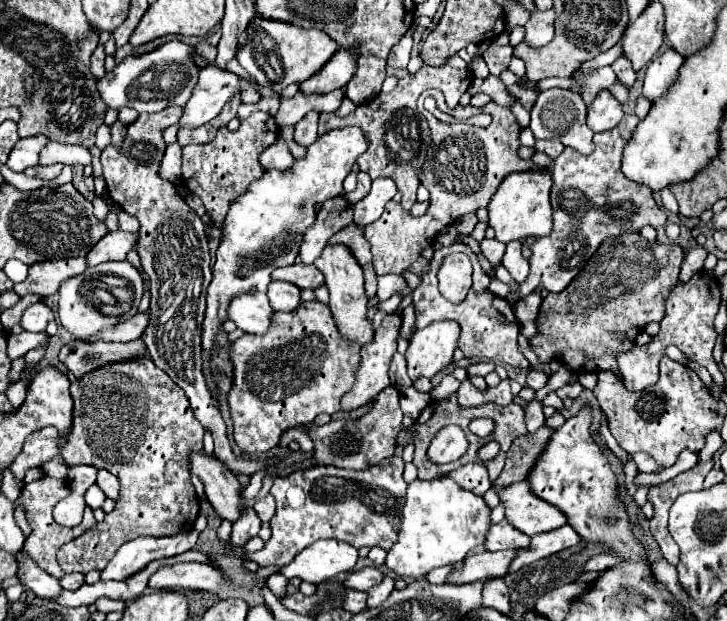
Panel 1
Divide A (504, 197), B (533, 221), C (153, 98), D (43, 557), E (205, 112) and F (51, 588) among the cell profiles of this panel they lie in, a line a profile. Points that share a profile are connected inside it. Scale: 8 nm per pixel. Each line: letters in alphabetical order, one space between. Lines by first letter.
A B
C
D
E
F

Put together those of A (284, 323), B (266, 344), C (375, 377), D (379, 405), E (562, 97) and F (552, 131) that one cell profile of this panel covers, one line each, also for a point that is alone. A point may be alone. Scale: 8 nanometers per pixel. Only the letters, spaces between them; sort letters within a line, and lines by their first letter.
A B
C
D
E F

